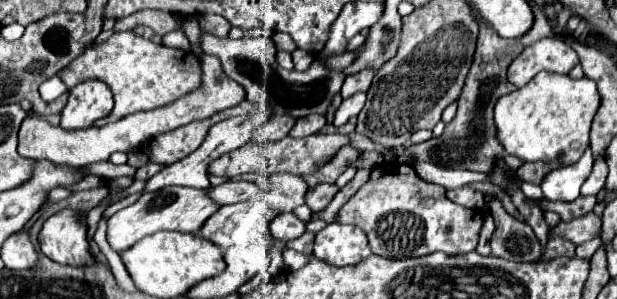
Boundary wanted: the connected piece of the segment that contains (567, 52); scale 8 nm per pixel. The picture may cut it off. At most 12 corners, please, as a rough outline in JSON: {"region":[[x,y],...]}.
{"region":[[563,39],[529,45],[507,77],[525,87],[539,71],[569,73],[579,57]]}

